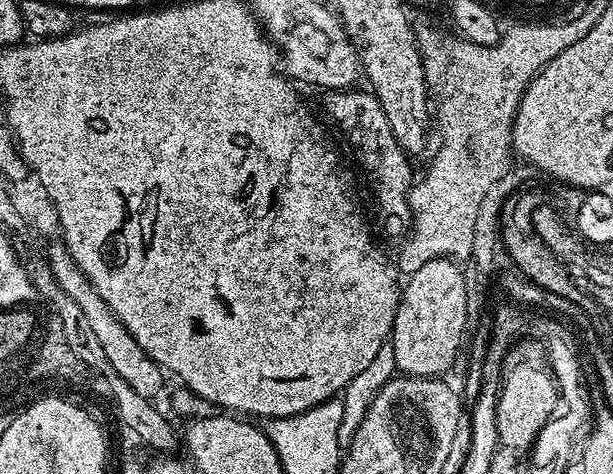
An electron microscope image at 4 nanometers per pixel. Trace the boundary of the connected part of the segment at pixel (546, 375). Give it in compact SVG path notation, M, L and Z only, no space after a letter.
M525 359L515 362L509 370L510 379L502 381L506 391L496 408L498 443L503 446L517 447L520 450L531 448L538 432L556 415L555 403L559 404L561 400L561 392L552 373L546 367L538 368Z

